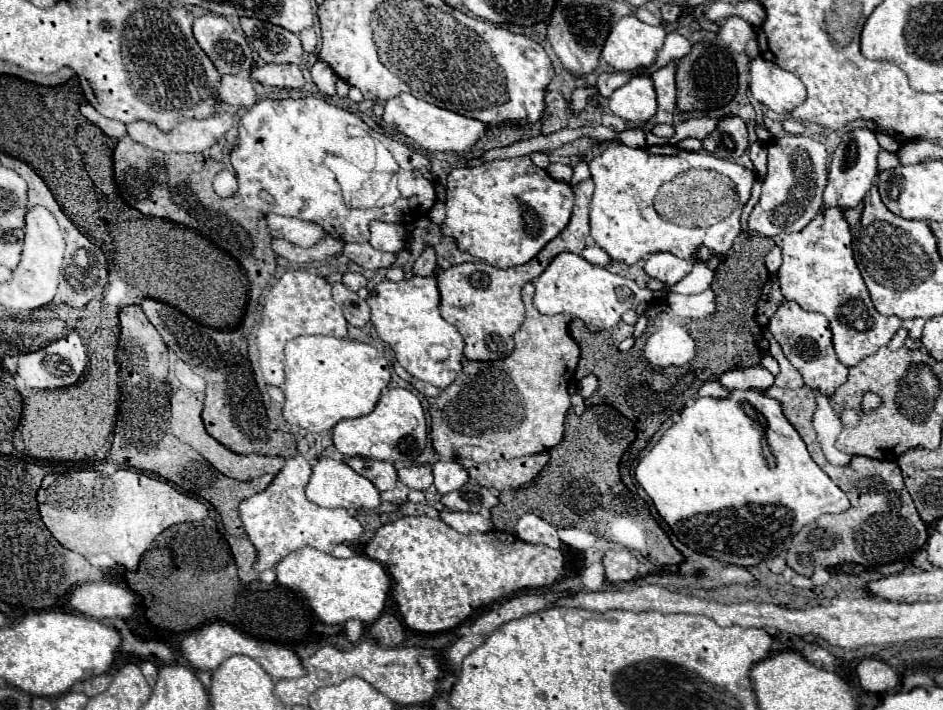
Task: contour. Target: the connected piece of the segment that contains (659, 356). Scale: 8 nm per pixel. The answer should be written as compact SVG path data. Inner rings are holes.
M663 325L647 339L645 357L651 365L685 365L695 357L695 341L683 325Z

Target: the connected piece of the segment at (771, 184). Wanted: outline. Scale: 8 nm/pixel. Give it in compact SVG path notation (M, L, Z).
M785 135L767 145L769 163L759 203L749 215L749 229L765 237L777 237L805 229L821 211L823 189L827 183L827 151L823 143L805 135Z

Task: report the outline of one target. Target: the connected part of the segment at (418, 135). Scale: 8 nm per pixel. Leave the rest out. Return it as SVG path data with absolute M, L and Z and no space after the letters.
M401 93L401 95L397 95L385 103L383 121L387 125L393 125L399 133L411 137L419 147L423 147L431 153L437 153L437 151L441 151L441 153L469 151L479 141L483 131L485 133L489 131L489 127L477 119L469 119L469 117L463 117L459 113L441 109L441 107L431 105L427 101L421 101L409 93Z

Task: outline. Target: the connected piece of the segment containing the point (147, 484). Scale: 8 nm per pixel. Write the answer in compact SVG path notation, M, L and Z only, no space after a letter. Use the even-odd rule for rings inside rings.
M119 469L111 475L103 475L97 471L75 471L75 473L51 473L43 479L39 493L39 513L45 527L51 535L67 549L83 555L91 565L101 569L111 569L123 565L129 571L137 571L141 555L147 551L153 539L167 527L183 521L201 521L209 515L207 505L199 503L193 497L179 493L167 481L149 477L139 471Z

